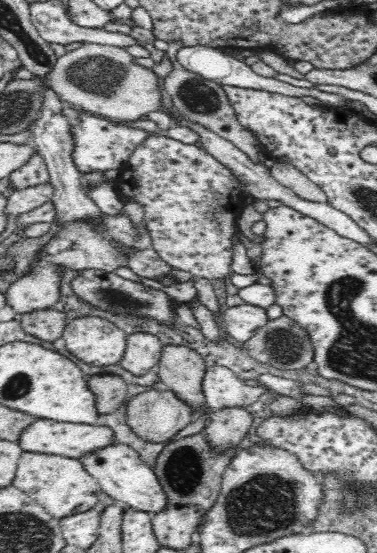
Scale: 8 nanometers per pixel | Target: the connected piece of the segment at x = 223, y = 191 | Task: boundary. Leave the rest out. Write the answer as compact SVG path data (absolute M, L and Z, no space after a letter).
M157 131L149 132L149 137L133 151L120 170L115 189L123 204L137 202L143 206L144 225L153 241L151 247L165 263L191 273L194 279L223 279L232 273L233 239L238 238L240 231L236 220L245 207L248 191L230 169L219 163L205 148L163 137Z

